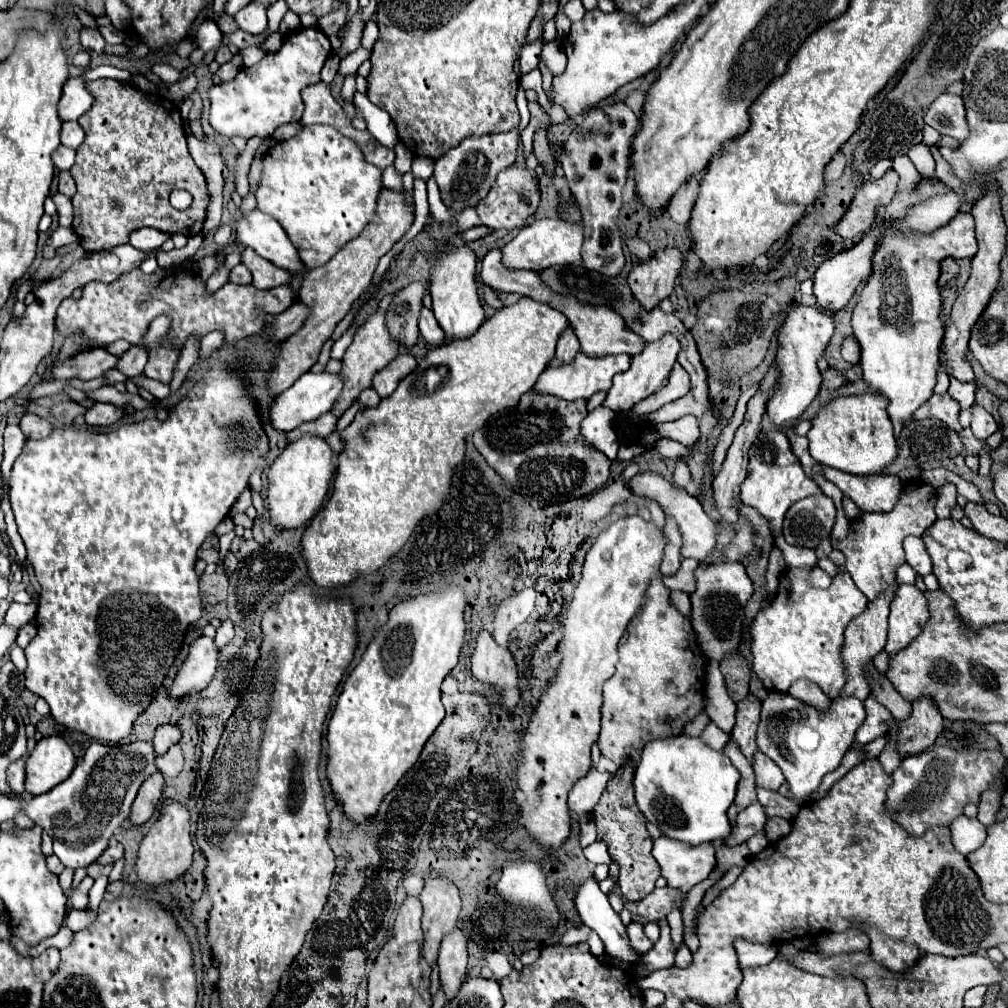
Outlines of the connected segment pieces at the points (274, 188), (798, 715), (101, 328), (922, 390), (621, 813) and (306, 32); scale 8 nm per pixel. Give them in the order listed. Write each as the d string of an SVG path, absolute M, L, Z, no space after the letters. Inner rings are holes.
M320 124L304 126L300 134L290 140L278 142L266 154L262 182L256 192L258 210L270 214L280 222L308 268L318 268L324 266L346 242L358 236L370 222L374 204L380 194L380 178L382 172L378 172L378 168L374 168L372 164L366 164L366 160L362 160L362 152L358 152L358 146L350 138L342 136L336 128Z
M768 692L768 696L762 700L762 712L760 712L760 724L756 732L756 744L758 750L764 752L768 758L772 758L784 772L786 782L790 786L790 800L802 804L814 790L818 790L820 780L836 770L840 766L842 756L850 750L855 741L855 733L864 721L864 704L856 698L834 698L830 700L830 706L826 712L818 712L812 704L800 702L788 694L776 694ZM802 726L808 726L818 732L820 744L816 750L808 752L802 750L796 742L798 730Z
M172 266L172 268L156 268L152 274L144 274L140 268L134 268L130 272L120 274L114 282L104 284L104 282L88 282L82 288L82 298L74 300L74 298L66 298L60 308L58 308L58 316L56 316L56 328L58 332L66 338L72 334L80 334L84 344L88 348L106 348L116 340L126 340L130 346L144 346L148 350L148 364L144 368L144 376L158 380L162 384L170 384L172 382L172 374L176 368L176 362L180 358L180 352L186 344L186 340L190 336L194 336L196 340L202 340L208 332L212 330L220 330L224 334L224 342L234 346L238 340L248 338L252 334L258 334L264 326L264 322L260 320L260 310L268 312L268 314L280 314L286 308L290 308L296 300L296 294L292 290L290 284L282 284L270 290L256 290L250 284L248 286L238 286L238 284L224 284L220 290L206 294L206 282L202 278L198 278L198 274L190 268L182 268L182 266ZM156 316L168 316L170 318L170 330L156 342L146 342L146 332L150 322Z
M958 213L946 226L940 226L938 230L930 234L888 228L882 240L878 242L878 248L874 250L872 274L866 280L866 286L860 292L858 304L854 306L854 312L852 312L852 330L862 348L860 366L864 372L864 382L872 390L888 398L890 402L888 414L892 420L898 420L898 422L912 420L912 414L934 394L936 372L940 368L938 348L944 336L944 326L940 320L942 298L940 298L940 288L938 288L940 262L944 258L971 259L977 250L973 216L966 213Z
M626 762L616 776L608 782L600 802L594 808L594 818L598 826L598 838L608 844L610 856L620 866L618 884L622 888L622 896L626 900L642 900L646 894L654 890L654 882L660 876L658 862L652 858L652 838L646 830L646 818L636 806L634 800L634 788L632 788L632 762Z
M302 28L302 32L294 32L290 36L284 38L284 44L278 52L268 52L260 64L252 66L252 68L244 68L238 72L238 76L232 82L226 84L218 84L210 88L210 124L216 132L224 134L224 136L242 136L242 138L252 138L252 136L262 136L268 138L274 134L274 130L280 124L286 122L300 122L302 112L304 112L304 104L300 98L302 88L320 82L320 70L330 54L330 42L326 38L324 32L314 30L314 28Z

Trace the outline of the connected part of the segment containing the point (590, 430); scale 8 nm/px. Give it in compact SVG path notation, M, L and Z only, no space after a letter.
M604 406L594 408L582 420L582 436L596 450L604 452L611 461L616 460L620 436L616 430L616 414Z

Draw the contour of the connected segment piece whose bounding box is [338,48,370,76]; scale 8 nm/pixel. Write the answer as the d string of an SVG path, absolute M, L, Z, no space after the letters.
M356 48L354 52L350 52L342 62L340 62L340 74L342 76L350 76L350 74L356 74L358 66L370 58L370 52L366 48Z

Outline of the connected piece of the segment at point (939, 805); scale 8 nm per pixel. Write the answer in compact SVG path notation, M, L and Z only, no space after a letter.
M936 746L904 758L890 776L892 784L886 794L886 812L896 824L906 828L910 836L922 836L930 826L948 826L964 812L968 802L978 804L980 794L998 780L1004 764L1006 758L1000 750L980 750L972 746Z

